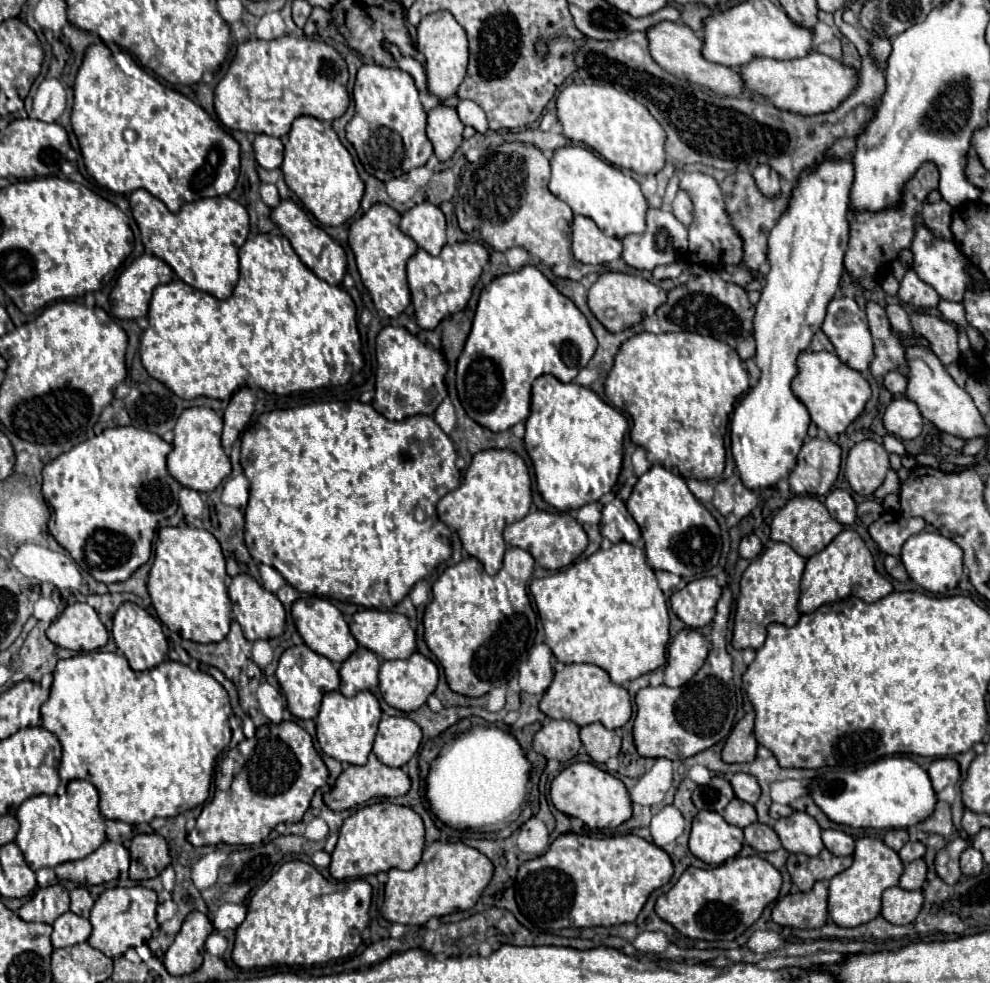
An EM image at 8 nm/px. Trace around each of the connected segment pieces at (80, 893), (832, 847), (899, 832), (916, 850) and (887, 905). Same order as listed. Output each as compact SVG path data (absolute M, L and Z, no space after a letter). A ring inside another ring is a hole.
M77 887L71 891L71 911L73 913L81 917L89 917L91 907L93 907L93 899L85 887Z
M825 829L823 843L833 855L851 855L853 853L853 837L839 829Z
M889 829L885 833L885 845L889 845L893 851L899 851L907 841L909 841L909 833L905 829Z
M909 841L901 851L899 851L899 857L903 863L911 863L919 857L925 855L925 845L921 841Z
M891 887L883 893L883 909L881 915L895 925L911 923L923 907L921 891L905 891L901 887Z

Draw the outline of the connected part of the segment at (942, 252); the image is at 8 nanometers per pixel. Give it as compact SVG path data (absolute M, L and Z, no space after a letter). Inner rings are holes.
M917 227L917 237L913 239L911 251L913 251L913 259L915 259L913 269L917 269L917 273L923 281L929 281L929 285L933 285L933 289L937 289L941 299L961 301L963 293L969 287L973 287L971 277L965 273L965 257L961 255L961 251L957 249L955 243L935 239L933 233L929 233L929 229Z

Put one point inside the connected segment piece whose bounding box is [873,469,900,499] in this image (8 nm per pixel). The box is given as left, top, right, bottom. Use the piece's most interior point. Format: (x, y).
(891, 484)

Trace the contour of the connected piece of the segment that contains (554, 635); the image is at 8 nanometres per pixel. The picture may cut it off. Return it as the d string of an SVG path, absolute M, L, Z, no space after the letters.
M621 541L607 551L599 549L555 575L533 579L529 589L545 629L545 643L557 661L599 665L617 685L665 665L669 611L641 547Z

